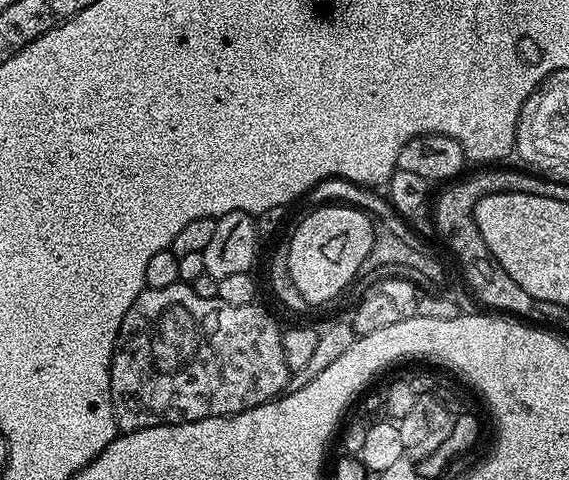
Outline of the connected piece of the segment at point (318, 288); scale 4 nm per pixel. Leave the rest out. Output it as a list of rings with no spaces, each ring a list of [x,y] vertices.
[[[330,203],[328,206],[317,206],[310,216],[305,216],[297,224],[297,229],[293,232],[293,237],[287,240],[289,253],[287,262],[289,263],[291,279],[295,282],[297,289],[306,298],[309,306],[315,304],[325,304],[328,300],[333,300],[349,283],[358,279],[360,266],[367,254],[371,251],[373,238],[374,221],[368,212],[360,208],[346,206],[344,203]]]

